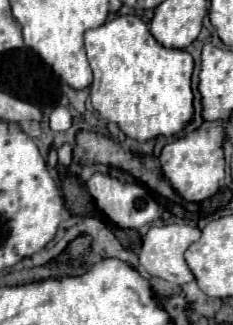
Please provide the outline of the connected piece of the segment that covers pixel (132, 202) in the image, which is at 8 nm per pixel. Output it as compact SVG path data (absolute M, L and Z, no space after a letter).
M94 173L88 181L88 191L96 205L122 229L138 229L146 223L158 221L160 205L150 191L140 183L120 183L102 173Z

